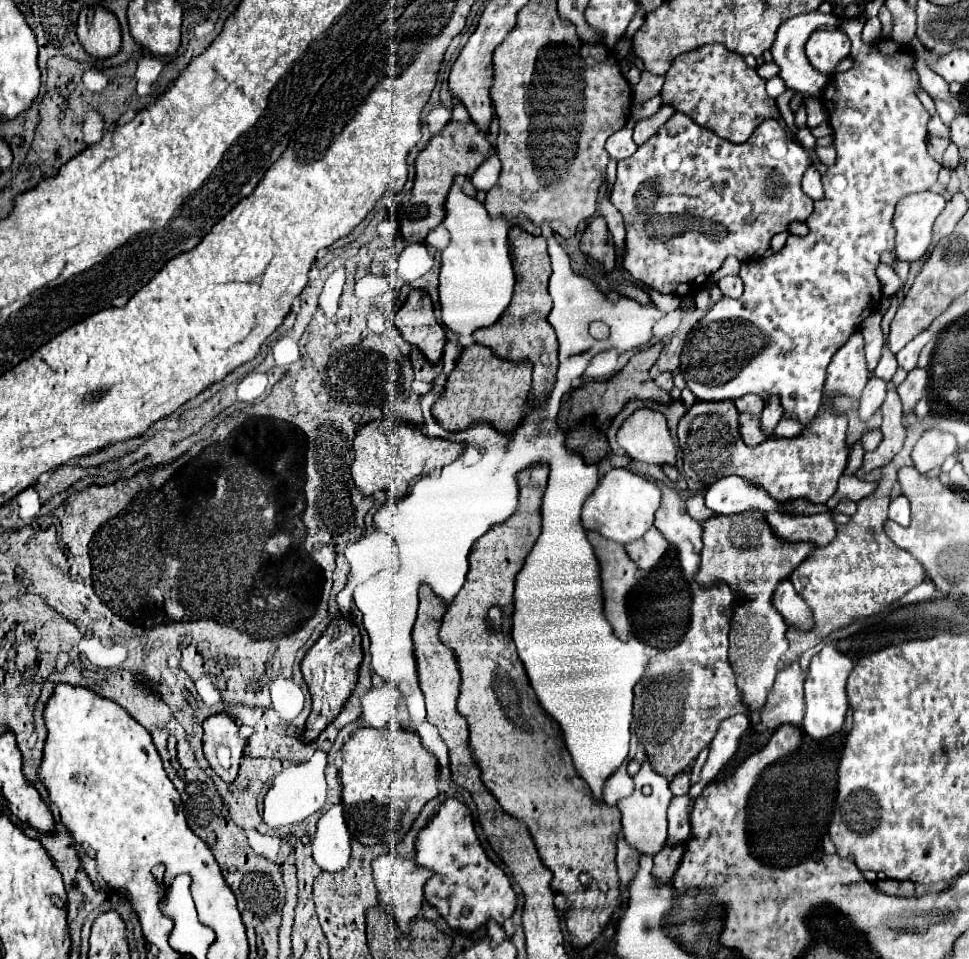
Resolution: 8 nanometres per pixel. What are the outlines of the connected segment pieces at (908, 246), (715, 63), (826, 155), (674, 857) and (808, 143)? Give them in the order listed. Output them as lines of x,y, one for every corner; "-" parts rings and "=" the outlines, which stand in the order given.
912,193
898,201
894,215
896,255
902,261
918,261
932,243
932,229
944,211
946,199
938,193
=
704,45
694,51
682,53
674,59
664,77
660,91
662,103
672,105
676,111
686,113
700,127
708,127
720,139
730,143
744,143
752,137
754,129
766,119
780,119
776,101
764,89
766,81
750,69
744,59
724,45
=
830,145
830,147
816,147
814,151
816,151
818,159
820,159
824,165
832,165
832,163
836,161
836,151
834,151
832,145
=
664,845
662,851
654,857
654,875
660,879
660,881
670,881
672,875
676,873
678,865
680,865
680,859
684,855
684,845
=
808,127
798,129
796,139
798,139
798,143
800,143
804,149
808,149
808,151
812,151
816,146
816,139
812,137
812,133
810,133
810,129
808,129

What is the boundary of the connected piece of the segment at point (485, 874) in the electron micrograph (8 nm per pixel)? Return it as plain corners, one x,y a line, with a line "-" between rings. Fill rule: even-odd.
446,799
432,821
418,833
416,863
434,871
434,877
424,885
424,895
452,929
474,931
488,919
504,925
516,909
516,895
506,873
486,857
474,831
472,813
458,799

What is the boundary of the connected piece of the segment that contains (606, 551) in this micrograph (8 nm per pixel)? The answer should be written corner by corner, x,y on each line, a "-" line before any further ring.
588,531
588,541
592,543
594,553
596,553
596,559
600,563
604,615
610,621
610,625
614,627
614,633
620,639
628,639
630,623
628,623
628,615
626,615
626,595
634,587
634,583
636,583
636,571
638,571
638,567
636,567
636,563
630,559
630,555
626,553
626,549
620,543
614,543
610,539
604,539
600,533
592,533
592,531

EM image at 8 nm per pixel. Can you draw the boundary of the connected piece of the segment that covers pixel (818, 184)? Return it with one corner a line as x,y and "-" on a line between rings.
808,167
802,179
802,189
810,199
822,199
824,191
822,191
822,181
820,181
820,173
816,171
816,167

